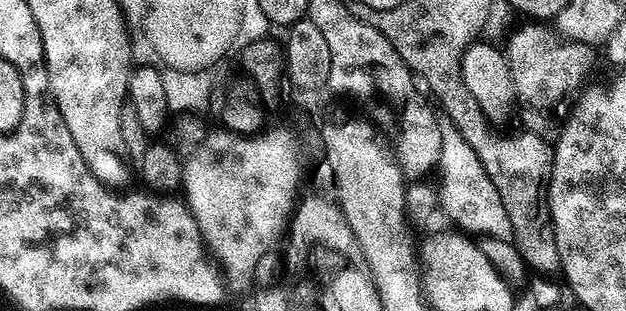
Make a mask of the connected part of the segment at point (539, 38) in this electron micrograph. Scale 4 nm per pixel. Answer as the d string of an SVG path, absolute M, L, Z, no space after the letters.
M527 21L524 27L519 27L511 35L511 40L505 43L509 69L513 73L515 86L515 101L519 119L526 130L537 133L543 139L554 141L563 132L565 120L572 114L573 100L584 90L588 82L587 74L595 63L596 48L590 43L567 38L560 34L554 26L543 21Z

